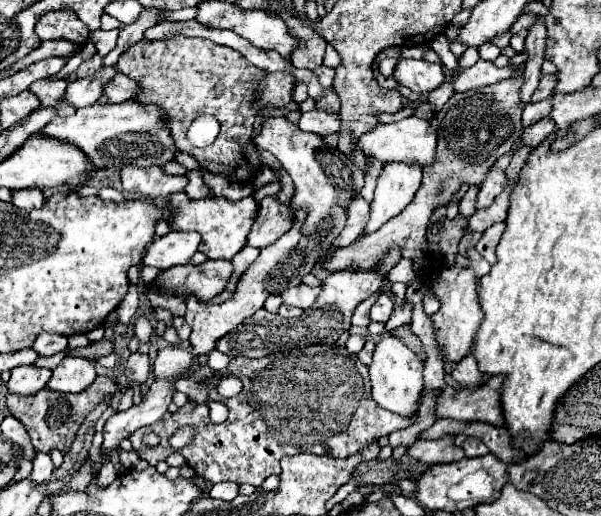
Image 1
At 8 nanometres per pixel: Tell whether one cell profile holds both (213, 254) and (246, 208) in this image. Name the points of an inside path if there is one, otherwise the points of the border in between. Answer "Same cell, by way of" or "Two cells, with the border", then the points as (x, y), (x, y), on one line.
Same cell, by way of (221, 238), (230, 225)

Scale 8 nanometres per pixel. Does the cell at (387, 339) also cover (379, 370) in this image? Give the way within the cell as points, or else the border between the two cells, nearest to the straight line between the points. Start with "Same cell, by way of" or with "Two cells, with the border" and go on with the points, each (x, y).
Same cell, by way of (382, 355)

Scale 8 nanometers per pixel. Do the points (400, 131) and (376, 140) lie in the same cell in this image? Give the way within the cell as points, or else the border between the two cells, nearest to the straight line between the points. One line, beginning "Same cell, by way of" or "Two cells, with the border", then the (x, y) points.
Same cell, by way of (389, 139)

